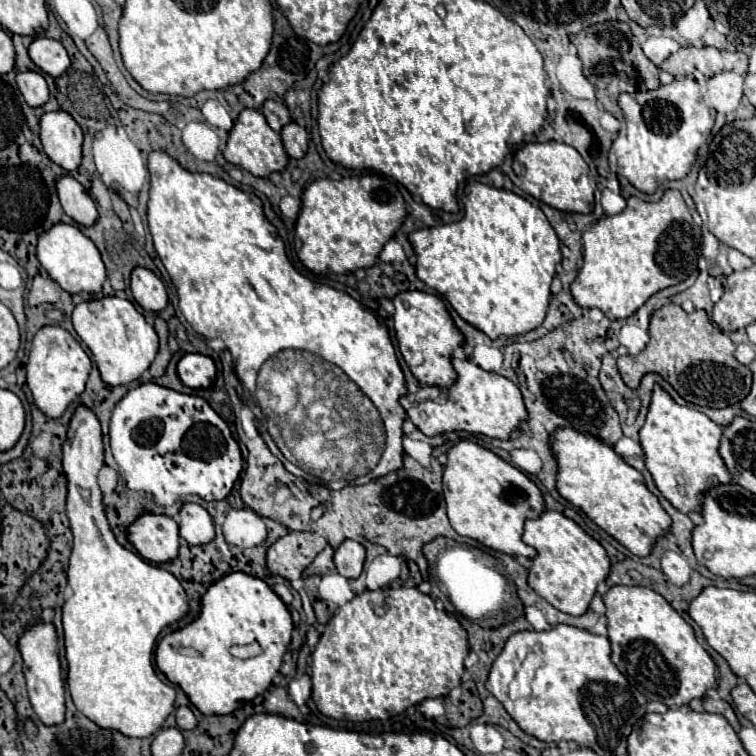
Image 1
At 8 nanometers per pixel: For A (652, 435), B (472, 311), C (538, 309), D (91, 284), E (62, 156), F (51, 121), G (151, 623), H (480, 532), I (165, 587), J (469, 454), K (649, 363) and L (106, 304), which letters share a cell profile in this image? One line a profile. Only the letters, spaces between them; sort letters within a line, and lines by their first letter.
A
B C
D
E F
G I
H J
K
L

